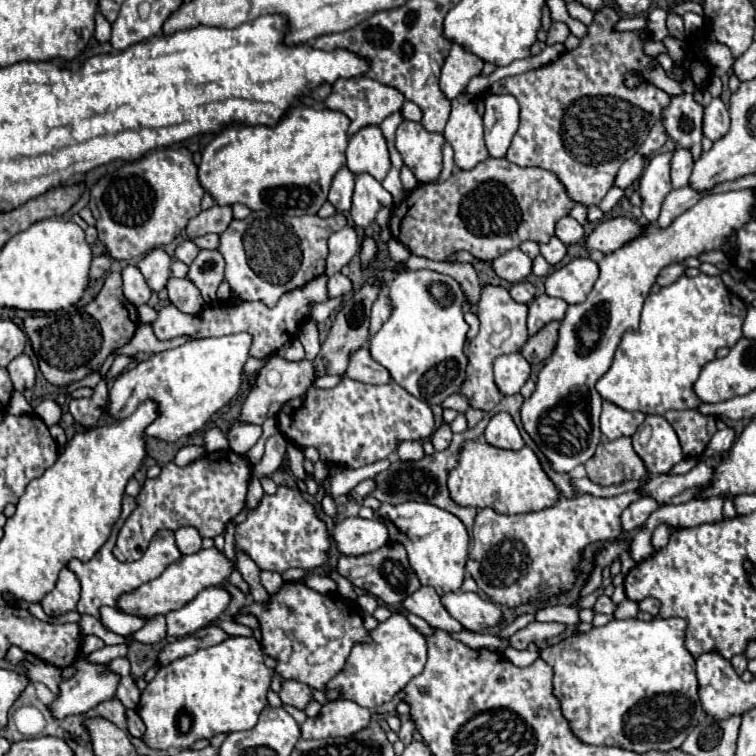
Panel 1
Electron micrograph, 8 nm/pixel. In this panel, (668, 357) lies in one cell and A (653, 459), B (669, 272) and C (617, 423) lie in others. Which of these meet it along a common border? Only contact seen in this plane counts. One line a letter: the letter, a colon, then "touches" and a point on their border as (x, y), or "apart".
A: touches (655, 414)
B: touches (673, 282)
C: touches (624, 408)

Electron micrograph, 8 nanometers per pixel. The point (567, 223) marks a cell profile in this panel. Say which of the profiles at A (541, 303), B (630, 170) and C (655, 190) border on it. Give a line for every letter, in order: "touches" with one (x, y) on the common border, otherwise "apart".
A: apart
B: apart
C: apart

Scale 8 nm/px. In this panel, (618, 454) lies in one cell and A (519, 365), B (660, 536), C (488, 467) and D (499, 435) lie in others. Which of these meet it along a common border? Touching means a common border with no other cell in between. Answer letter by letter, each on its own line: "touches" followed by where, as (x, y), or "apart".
A: apart
B: apart
C: apart
D: apart

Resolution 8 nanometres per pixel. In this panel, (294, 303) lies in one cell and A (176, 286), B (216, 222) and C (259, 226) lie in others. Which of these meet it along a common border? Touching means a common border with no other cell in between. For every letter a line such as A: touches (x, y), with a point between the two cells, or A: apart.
A: touches (188, 312)
B: apart
C: touches (282, 294)

